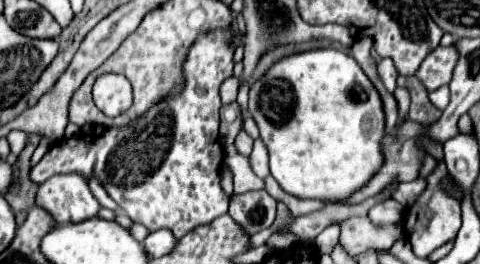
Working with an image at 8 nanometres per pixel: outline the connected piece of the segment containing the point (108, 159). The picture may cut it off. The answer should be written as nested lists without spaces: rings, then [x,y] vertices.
[[[216,30],[210,34],[202,34],[190,48],[184,74],[186,74],[186,88],[180,96],[160,102],[158,106],[150,108],[148,114],[132,122],[124,128],[110,128],[106,134],[98,137],[77,134],[71,138],[59,140],[44,154],[44,158],[32,168],[30,178],[36,184],[46,182],[46,178],[54,174],[66,174],[66,172],[82,172],[90,178],[90,172],[94,172],[112,200],[134,220],[144,224],[148,230],[160,230],[168,228],[174,232],[176,238],[182,238],[196,226],[208,224],[214,218],[228,212],[228,200],[230,196],[220,186],[220,166],[224,160],[222,144],[218,142],[218,126],[220,126],[220,84],[232,76],[232,54],[234,46],[228,42],[230,34],[226,30]]]

